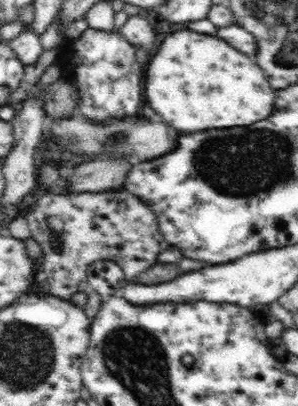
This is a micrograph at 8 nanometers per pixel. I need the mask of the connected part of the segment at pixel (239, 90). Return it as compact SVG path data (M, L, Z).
M191 30L173 32L143 70L145 100L178 134L251 126L275 110L277 90L269 84L261 68L215 36Z

